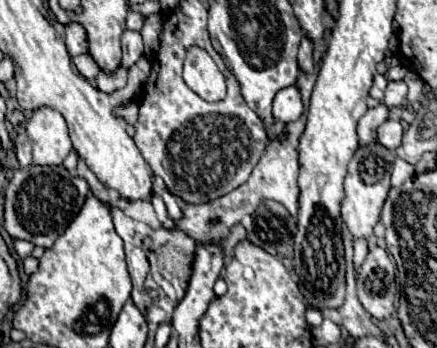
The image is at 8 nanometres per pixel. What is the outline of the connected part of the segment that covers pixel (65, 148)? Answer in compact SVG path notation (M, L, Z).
M37 109L27 121L27 135L37 165L61 165L73 149L65 117L53 109Z

